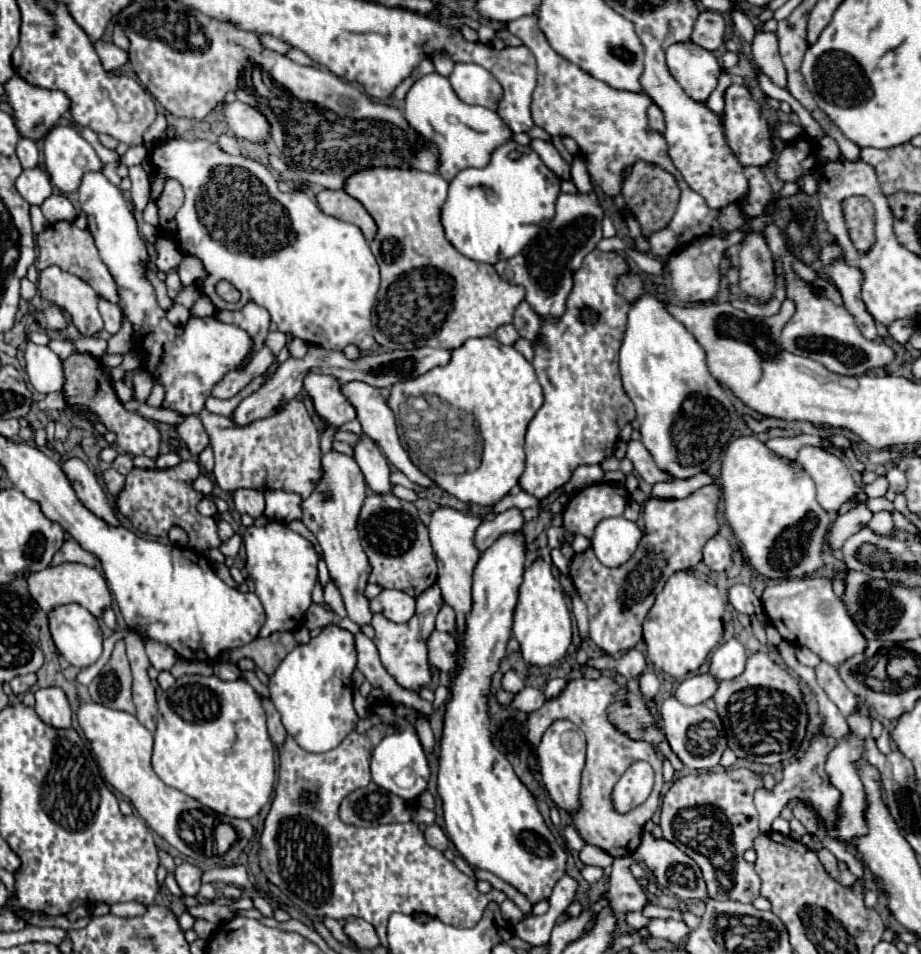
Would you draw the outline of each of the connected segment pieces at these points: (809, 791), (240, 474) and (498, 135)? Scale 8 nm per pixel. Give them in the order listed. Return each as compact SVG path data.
M817 735L807 753L801 757L801 759L795 759L791 765L787 765L783 769L783 781L777 783L773 789L765 789L765 787L759 787L759 791L755 791L755 807L759 811L759 829L761 833L767 833L771 831L771 823L775 817L779 817L781 809L793 801L793 799L801 799L801 801L807 801L811 803L813 807L817 807L821 811L821 815L825 817L827 825L835 823L837 815L835 815L835 807L837 807L837 801L839 801L839 791L835 787L829 785L827 781L827 775L823 771L823 765L825 765L825 759L827 759L827 753L833 749L835 741L831 737L825 737L825 735Z
M291 399L283 411L273 413L261 421L255 421L247 427L237 427L229 417L221 417L203 409L199 419L211 439L215 453L215 481L223 491L237 491L243 487L267 491L283 489L299 493L307 499L321 479L321 451L319 451L319 433L315 423L309 417L307 407Z
M429 73L413 83L405 97L405 119L419 135L437 145L437 173L447 181L451 181L453 175L465 167L487 165L491 151L511 137L511 129L495 111L463 103L451 89L449 79L439 73Z

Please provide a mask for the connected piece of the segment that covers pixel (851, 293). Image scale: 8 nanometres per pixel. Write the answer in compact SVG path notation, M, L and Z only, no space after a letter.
M833 241L833 243L827 243L825 247L821 247L817 259L813 263L803 263L801 259L795 257L795 263L791 265L791 269L795 271L795 277L807 281L807 283L813 283L819 275L831 279L831 283L839 289L841 297L843 297L843 305L845 309L855 317L857 325L859 325L859 331L867 337L867 339L877 339L877 323L873 319L873 315L867 311L863 299L861 299L861 285L863 285L863 271L859 271L859 267L853 267L849 265L845 259L843 259L843 251L839 251L839 245Z

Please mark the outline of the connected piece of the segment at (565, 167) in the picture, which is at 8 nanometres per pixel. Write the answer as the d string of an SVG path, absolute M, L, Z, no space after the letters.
M533 139L531 147L539 153L539 157L543 159L543 163L555 173L559 175L559 179L571 179L571 167L569 163L559 155L559 151L553 147L553 143L543 141L543 139Z

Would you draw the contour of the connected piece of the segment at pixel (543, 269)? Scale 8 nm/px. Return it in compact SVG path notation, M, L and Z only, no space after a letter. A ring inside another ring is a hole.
M597 191L589 193L561 193L555 201L555 217L539 235L515 257L499 261L495 265L497 273L515 285L525 289L525 301L543 317L559 317L565 311L565 299L573 287L573 273L581 267L587 253L591 253L603 239L601 221L605 217L605 207Z

